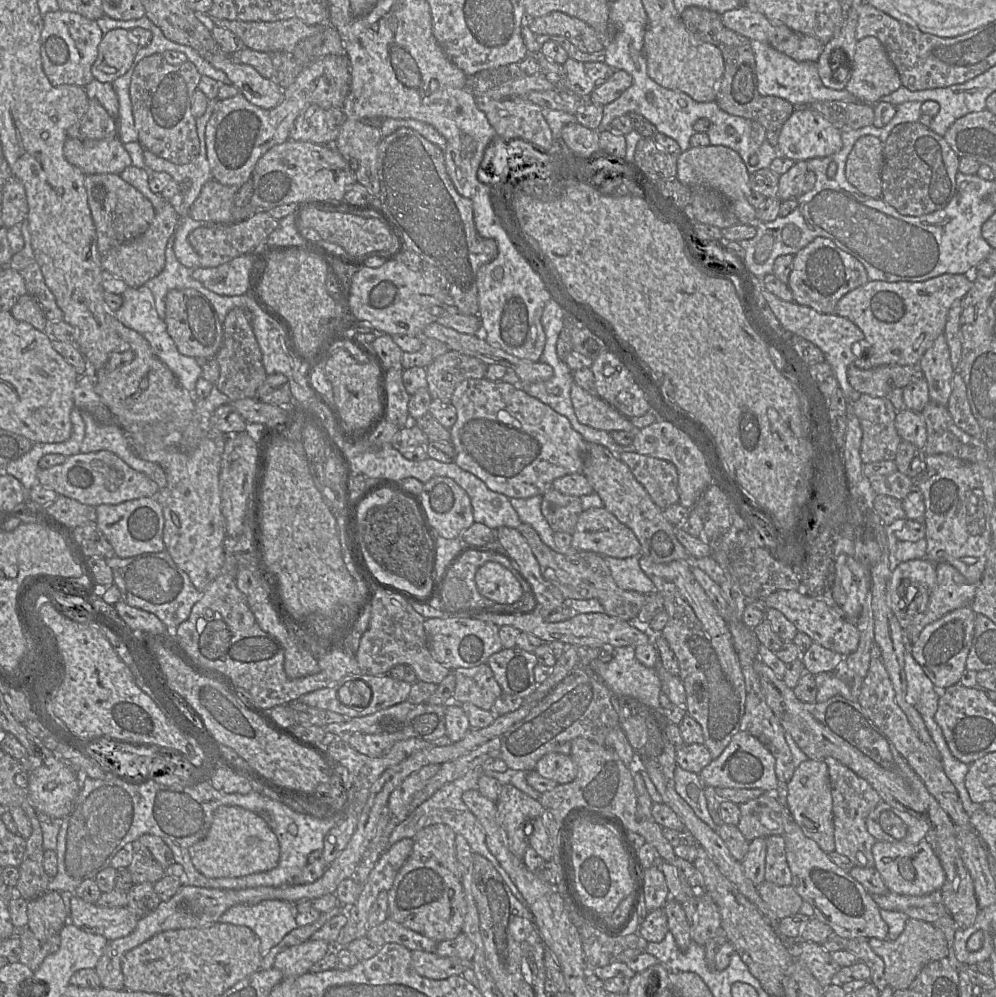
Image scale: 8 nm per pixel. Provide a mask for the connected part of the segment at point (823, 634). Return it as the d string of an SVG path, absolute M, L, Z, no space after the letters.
M803 589L778 590L778 591L775 591L774 593L772 593L772 594L768 595L766 598L764 598L764 605L765 605L766 609L774 608L774 609L777 609L780 612L782 612L783 615L797 628L797 630L799 632L805 633L806 635L808 635L812 639L813 642L816 642L816 643L822 645L823 647L825 647L829 650L832 650L832 651L834 651L836 653L839 653L843 656L848 656L849 654L853 653L858 647L858 644L859 644L859 631L858 631L858 629L855 625L855 621L851 620L851 619L847 619L843 615L843 613L840 611L838 606L833 602L833 600L832 600L832 589L831 589L831 599L827 598L825 596L811 596L811 595L807 594Z

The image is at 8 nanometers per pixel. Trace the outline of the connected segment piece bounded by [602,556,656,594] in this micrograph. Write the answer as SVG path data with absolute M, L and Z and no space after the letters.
M602 556L610 568L611 575L618 587L642 594L656 592L655 585L643 572L639 564L639 557L614 558Z

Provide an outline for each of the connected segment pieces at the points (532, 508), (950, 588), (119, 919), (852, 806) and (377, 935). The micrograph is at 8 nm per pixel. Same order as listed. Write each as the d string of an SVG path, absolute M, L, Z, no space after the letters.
M542 495L532 496L530 498L510 498L510 503L518 513L522 523L529 524L539 534L541 540L553 551L560 554L574 554L578 552L572 546L560 548L554 542L554 531L548 524L541 512Z
M938 563L935 566L937 579L929 595L927 609L917 614L904 630L907 651L908 644L914 644L927 625L958 608L970 606L979 587L979 583L968 583L962 574L948 563Z
M74 895L70 921L85 931L102 935L108 941L125 937L137 926L139 917L126 907L102 907Z
M832 757L824 762L828 766L830 788L833 800L832 814L834 824L835 850L849 858L854 866L872 868L875 861L872 847L877 841L867 830L866 818L882 800L878 792L850 768Z
M389 918L379 926L369 929L366 936L380 947L388 943L396 943L406 947L411 952L435 953L438 946L435 940L410 930Z

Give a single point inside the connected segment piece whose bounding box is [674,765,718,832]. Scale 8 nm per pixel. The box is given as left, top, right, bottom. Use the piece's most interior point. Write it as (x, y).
(688, 785)

